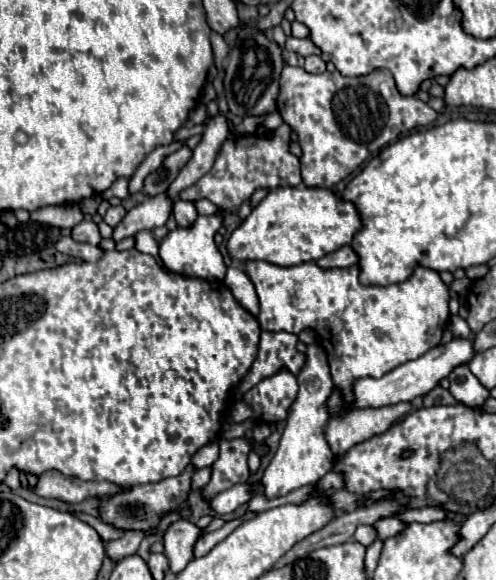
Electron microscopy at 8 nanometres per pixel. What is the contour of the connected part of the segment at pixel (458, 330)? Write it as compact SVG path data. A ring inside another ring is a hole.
M452 316L452 318L450 318L448 330L452 332L452 336L454 336L454 338L470 338L470 336L472 336L472 332L470 332L470 328L468 328L466 320L464 320L464 318L460 318L460 316Z

